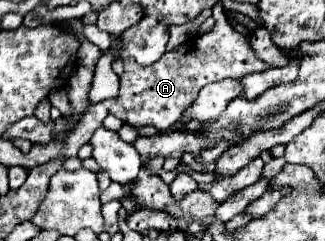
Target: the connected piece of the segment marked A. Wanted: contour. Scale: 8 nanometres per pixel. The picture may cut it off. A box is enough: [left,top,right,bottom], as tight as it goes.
[110,16,268,132]

